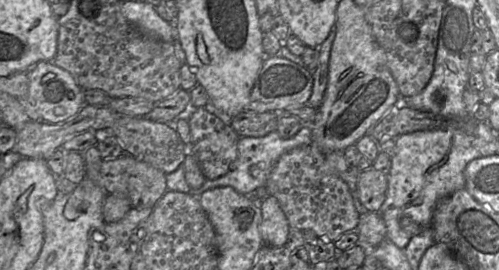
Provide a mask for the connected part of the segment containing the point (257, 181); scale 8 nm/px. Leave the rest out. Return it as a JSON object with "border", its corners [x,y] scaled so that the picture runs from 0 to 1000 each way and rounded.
{"border":[[[607,467],[581,515],[563,511],[555,481],[525,507],[481,504],[475,533],[475,581],[465,600],[453,644],[425,667],[413,663],[401,696],[385,700],[373,674],[369,615],[365,604],[349,637],[333,644],[335,700],[395,726],[397,733],[409,707],[449,689],[465,693],[477,715],[487,722],[505,715],[513,696],[533,689],[545,622],[569,567],[587,548],[619,537],[623,530],[625,485],[617,467]]]}

